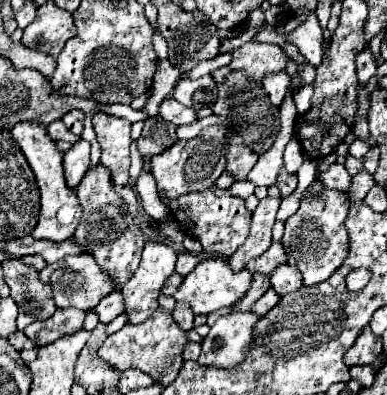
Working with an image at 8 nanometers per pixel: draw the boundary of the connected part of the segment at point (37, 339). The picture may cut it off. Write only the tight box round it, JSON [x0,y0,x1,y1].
[25,310,85,348]

